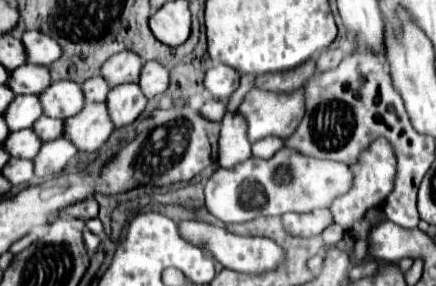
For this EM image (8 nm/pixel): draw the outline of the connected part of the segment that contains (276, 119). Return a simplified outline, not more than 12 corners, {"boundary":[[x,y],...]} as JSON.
{"boundary":[[253,87],[239,113],[247,137],[289,137],[301,121],[303,89]]}

